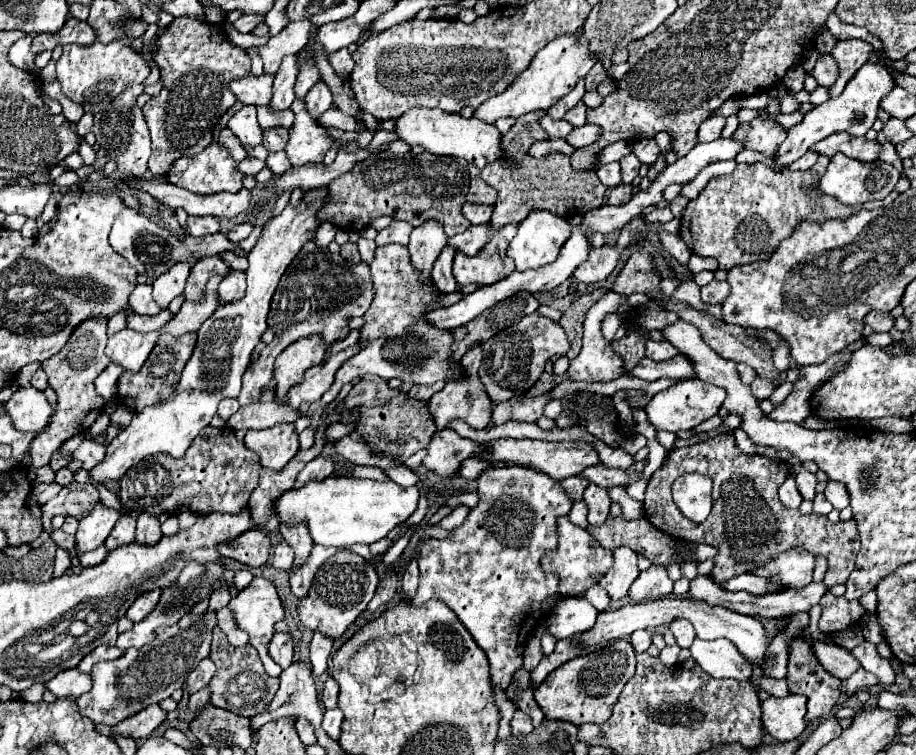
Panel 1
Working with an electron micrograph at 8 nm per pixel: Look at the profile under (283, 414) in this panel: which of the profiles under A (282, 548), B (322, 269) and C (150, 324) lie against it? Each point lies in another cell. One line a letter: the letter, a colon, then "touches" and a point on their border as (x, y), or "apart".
A: apart
B: touches (249, 404)
C: apart

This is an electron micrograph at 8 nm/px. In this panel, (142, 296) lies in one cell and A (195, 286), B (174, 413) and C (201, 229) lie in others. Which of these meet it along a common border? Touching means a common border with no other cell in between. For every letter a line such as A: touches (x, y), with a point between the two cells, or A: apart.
A: apart
B: apart
C: apart

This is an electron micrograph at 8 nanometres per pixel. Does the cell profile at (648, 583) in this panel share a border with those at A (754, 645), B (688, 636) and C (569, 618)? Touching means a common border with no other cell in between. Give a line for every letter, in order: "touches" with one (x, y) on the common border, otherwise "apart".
A: touches (650, 599)
B: apart
C: apart

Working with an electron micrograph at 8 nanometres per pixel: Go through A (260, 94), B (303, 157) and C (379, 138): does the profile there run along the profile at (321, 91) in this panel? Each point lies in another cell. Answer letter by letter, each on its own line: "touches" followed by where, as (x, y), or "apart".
A: apart
B: touches (308, 111)
C: apart

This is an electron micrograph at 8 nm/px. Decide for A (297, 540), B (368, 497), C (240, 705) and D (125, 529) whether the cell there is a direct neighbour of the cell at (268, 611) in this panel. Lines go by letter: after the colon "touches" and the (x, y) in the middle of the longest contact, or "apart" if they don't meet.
A: apart
B: apart
C: touches (261, 661)
D: apart

